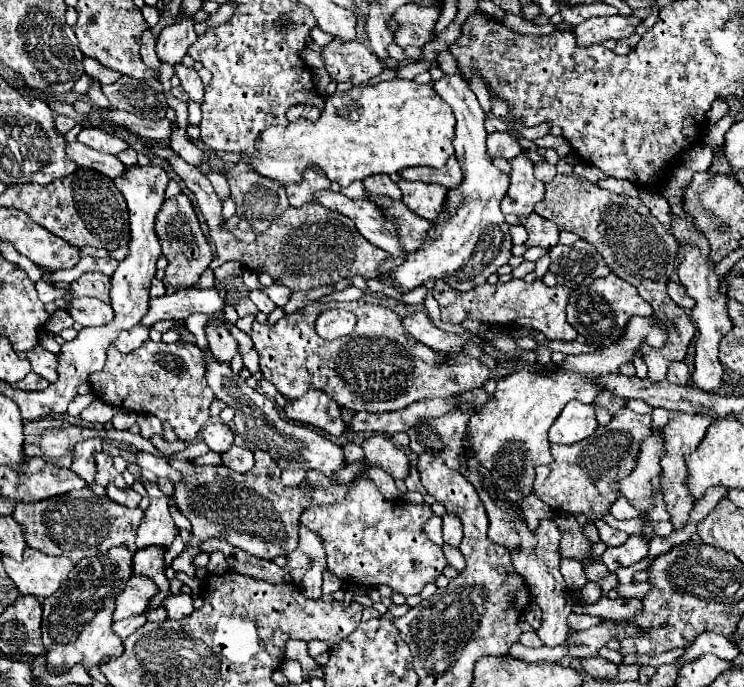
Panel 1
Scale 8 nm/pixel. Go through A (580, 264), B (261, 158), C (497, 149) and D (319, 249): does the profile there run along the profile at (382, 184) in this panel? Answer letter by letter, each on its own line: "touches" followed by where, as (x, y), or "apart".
A: apart
B: touches (375, 174)
C: apart
D: apart

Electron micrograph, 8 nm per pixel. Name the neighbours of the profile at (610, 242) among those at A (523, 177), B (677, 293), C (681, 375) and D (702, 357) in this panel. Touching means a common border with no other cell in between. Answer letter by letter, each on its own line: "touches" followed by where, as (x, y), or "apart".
A: touches (540, 200)
B: touches (670, 296)
C: touches (671, 364)
D: touches (677, 252)

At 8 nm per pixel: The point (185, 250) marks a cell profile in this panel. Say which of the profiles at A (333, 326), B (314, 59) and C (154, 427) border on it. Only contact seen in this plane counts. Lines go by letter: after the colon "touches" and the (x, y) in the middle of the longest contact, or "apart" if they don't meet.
A: apart
B: apart
C: apart

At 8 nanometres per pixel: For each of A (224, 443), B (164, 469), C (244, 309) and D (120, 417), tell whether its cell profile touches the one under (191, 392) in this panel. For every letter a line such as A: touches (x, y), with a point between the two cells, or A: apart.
A: touches (202, 427)
B: apart
C: apart
D: touches (127, 410)

